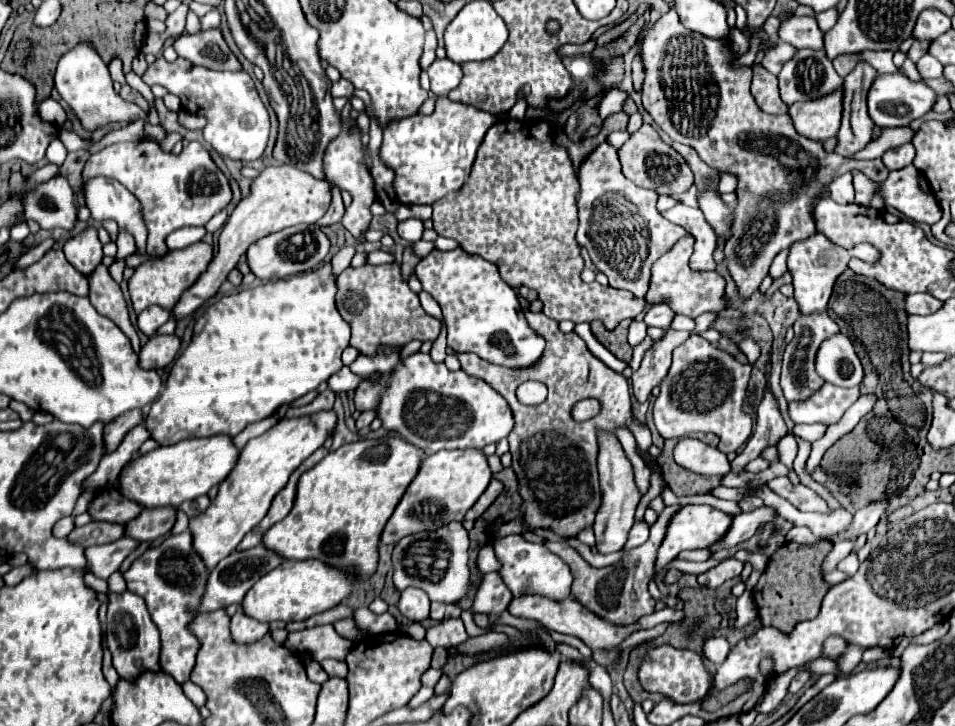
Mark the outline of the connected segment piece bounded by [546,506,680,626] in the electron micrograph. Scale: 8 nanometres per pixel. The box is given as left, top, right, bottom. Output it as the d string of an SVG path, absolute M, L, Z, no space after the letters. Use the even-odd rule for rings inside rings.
M666 506L662 510L662 514L658 516L656 524L650 526L650 538L632 550L624 550L622 560L618 560L618 564L606 566L606 568L592 568L576 550L572 550L566 542L546 542L546 546L550 548L550 552L554 552L556 556L560 556L564 562L568 562L572 576L574 576L574 584L572 584L572 596L590 612L594 612L598 618L604 618L616 626L628 626L638 622L642 616L654 612L654 604L656 600L650 596L648 592L648 582L654 578L654 566L656 566L656 554L658 548L664 540L666 528L672 520L672 516L680 510L680 506ZM640 564L642 564L642 578L640 578Z

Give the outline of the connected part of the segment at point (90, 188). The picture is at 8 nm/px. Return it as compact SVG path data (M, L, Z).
M92 178L86 182L84 190L86 206L92 212L92 220L118 222L120 230L126 230L134 236L137 254L145 254L148 230L138 198L132 196L120 182L110 178Z

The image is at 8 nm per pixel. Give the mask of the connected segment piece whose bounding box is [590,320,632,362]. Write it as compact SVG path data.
M600 320L590 322L594 336L620 360L630 362L632 360L632 346L628 344L628 324L630 320L620 322L614 330L606 330Z

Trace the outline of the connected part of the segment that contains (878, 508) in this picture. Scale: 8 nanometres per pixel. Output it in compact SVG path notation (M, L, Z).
M878 500L878 502L872 502L870 506L866 508L860 508L856 514L854 514L854 520L852 520L852 528L846 532L846 534L840 534L840 536L834 536L834 538L828 538L832 542L836 542L838 538L856 538L860 534L866 534L868 530L872 530L878 520L884 516L886 512L886 500Z

